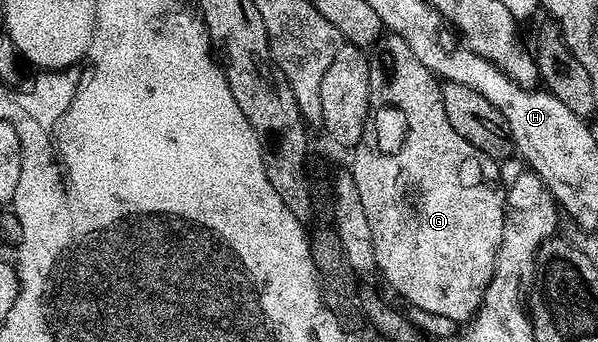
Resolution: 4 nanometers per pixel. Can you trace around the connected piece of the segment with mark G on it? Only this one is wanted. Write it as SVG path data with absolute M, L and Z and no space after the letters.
M384 34L375 41L367 65L369 66L369 90L371 91L371 110L367 114L367 125L363 137L353 149L355 157L351 160L349 171L357 182L357 194L361 194L361 202L365 206L365 215L369 217L369 230L373 230L373 250L375 251L375 267L378 275L387 279L387 284L399 296L404 296L415 308L428 312L431 316L440 316L443 320L470 321L481 306L487 284L493 278L495 259L499 253L501 230L503 229L503 205L505 203L505 188L499 185L499 168L496 161L490 160L481 150L477 150L453 126L449 126L449 118L445 118L443 93L440 81L401 42L401 38Z

